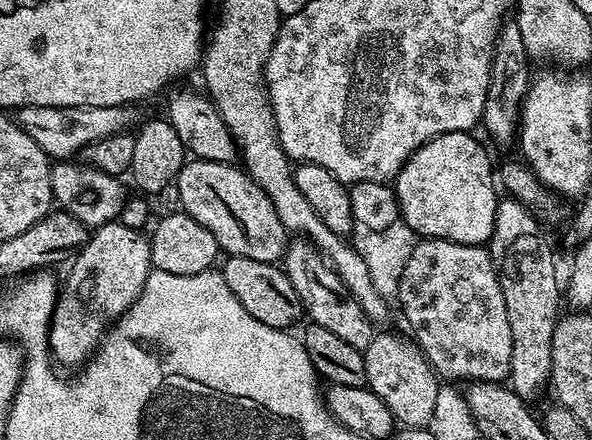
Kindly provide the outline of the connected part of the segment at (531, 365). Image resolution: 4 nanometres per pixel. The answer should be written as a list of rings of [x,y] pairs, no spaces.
[[[504,196],[497,201],[494,216],[494,232],[486,243],[486,249],[492,255],[492,265],[496,268],[498,284],[502,288],[502,300],[506,300],[506,320],[510,320],[510,372],[507,385],[520,398],[531,400],[545,389],[552,381],[552,341],[556,320],[561,313],[562,282],[556,279],[556,262],[552,259],[552,246],[544,235],[545,227],[535,214],[527,210],[517,198]]]

